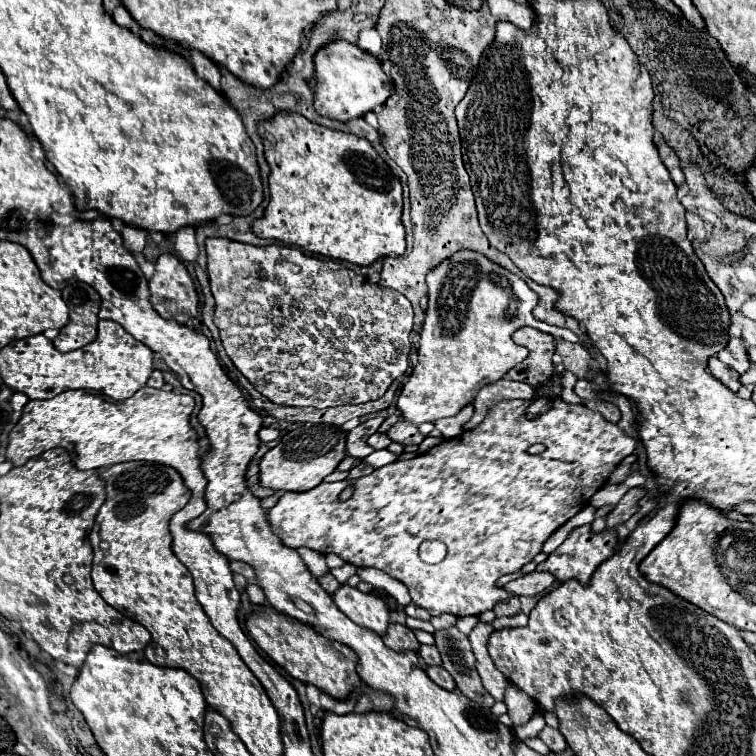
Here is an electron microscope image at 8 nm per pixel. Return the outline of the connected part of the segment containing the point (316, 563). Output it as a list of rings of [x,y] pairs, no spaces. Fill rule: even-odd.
[[[299,548],[299,554],[301,554],[301,558],[303,558],[303,562],[307,564],[307,568],[309,568],[309,572],[313,574],[313,576],[323,576],[323,574],[327,574],[327,564],[325,564],[325,556],[323,554],[319,554],[319,552],[315,552],[315,550],[307,550],[307,548]]]

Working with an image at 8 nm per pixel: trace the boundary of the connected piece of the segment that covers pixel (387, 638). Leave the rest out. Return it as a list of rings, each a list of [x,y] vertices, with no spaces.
[[[389,624],[387,632],[383,634],[383,642],[393,650],[417,650],[415,634],[403,624]]]

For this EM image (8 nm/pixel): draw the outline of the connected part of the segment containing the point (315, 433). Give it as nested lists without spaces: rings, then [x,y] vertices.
[[[303,426],[289,430],[281,436],[279,446],[271,448],[259,462],[261,486],[283,492],[303,492],[319,486],[327,474],[331,474],[337,464],[345,458],[345,438],[347,434],[337,426]]]

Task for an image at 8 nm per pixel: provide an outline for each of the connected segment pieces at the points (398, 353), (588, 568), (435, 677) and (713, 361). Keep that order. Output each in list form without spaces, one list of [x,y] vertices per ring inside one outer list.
[[[207,238],[207,274],[211,280],[211,292],[215,296],[215,326],[219,328],[221,342],[225,346],[227,356],[237,366],[237,370],[271,402],[283,404],[283,406],[313,406],[313,408],[329,408],[329,406],[341,406],[341,404],[363,404],[369,400],[381,398],[391,382],[405,374],[409,368],[409,334],[413,328],[413,308],[411,302],[397,290],[383,288],[381,284],[369,282],[365,276],[355,274],[353,270],[345,268],[341,262],[325,260],[317,256],[309,256],[299,248],[291,246],[253,246],[235,242],[229,238]]]
[[[579,526],[575,530],[571,530],[571,534],[565,538],[565,542],[547,556],[545,562],[537,564],[539,572],[551,572],[559,582],[567,582],[567,580],[577,580],[583,586],[587,586],[591,582],[593,570],[603,564],[603,560],[607,560],[609,556],[613,556],[613,552],[617,550],[617,532],[615,530],[603,530],[601,534],[593,534],[591,526]]]
[[[429,666],[425,672],[427,672],[427,676],[429,676],[437,686],[441,686],[441,688],[445,688],[445,690],[455,690],[455,682],[453,682],[451,674],[449,674],[443,666]]]
[[[713,356],[713,358],[709,358],[709,372],[715,376],[715,378],[719,378],[729,390],[733,390],[733,392],[737,392],[739,390],[739,374],[729,368],[727,364],[723,364],[723,362],[719,362],[719,358],[717,356]]]

